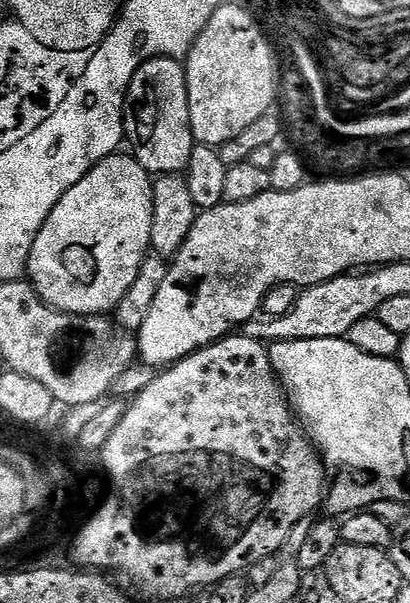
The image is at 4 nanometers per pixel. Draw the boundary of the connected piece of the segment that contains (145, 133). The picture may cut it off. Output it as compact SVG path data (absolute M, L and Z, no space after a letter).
M166 57L162 59L150 59L139 66L137 73L133 73L133 81L127 87L127 99L123 103L123 134L129 147L131 143L131 148L129 148L130 154L152 176L174 175L176 173L186 172L187 166L189 165L191 150L196 147L197 144L193 137L191 122L189 121L189 89L187 88L187 73L184 64L180 62L179 59L168 59Z

